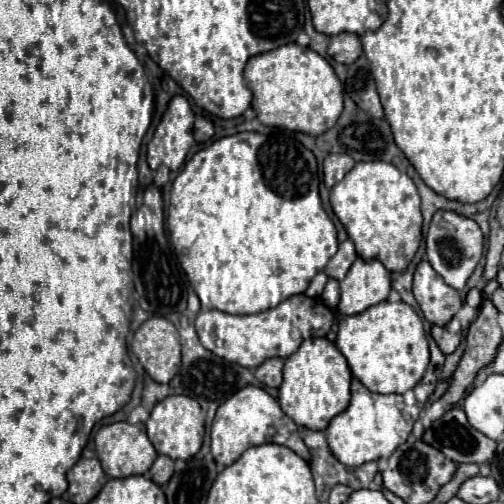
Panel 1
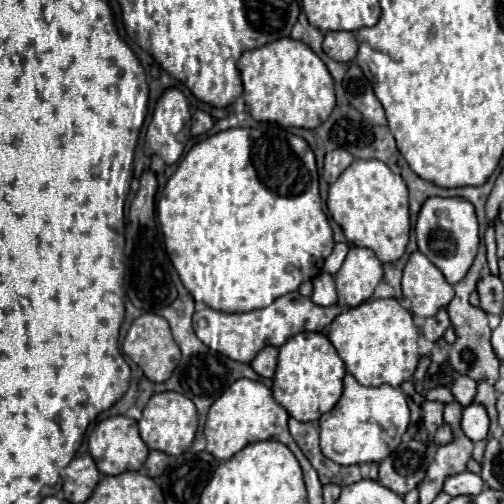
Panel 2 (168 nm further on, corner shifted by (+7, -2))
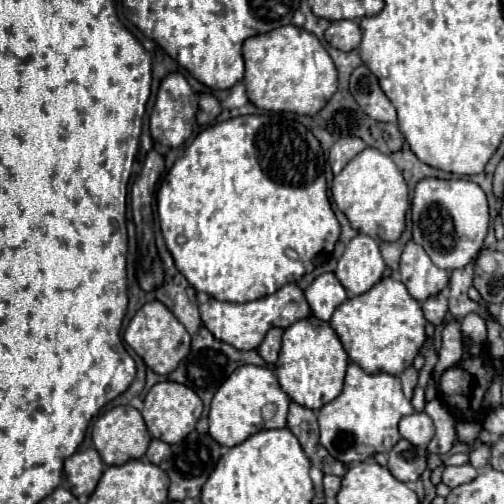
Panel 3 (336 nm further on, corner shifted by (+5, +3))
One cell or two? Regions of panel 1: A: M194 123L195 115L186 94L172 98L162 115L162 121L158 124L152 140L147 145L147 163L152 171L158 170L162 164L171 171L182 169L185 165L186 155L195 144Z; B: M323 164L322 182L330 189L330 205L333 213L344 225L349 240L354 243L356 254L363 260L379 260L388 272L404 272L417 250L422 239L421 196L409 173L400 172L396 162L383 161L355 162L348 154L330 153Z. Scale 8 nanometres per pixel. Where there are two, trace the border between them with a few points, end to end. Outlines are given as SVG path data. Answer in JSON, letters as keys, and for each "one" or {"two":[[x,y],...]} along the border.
{"A":"one","B":{"two":[[357,163],[344,177],[330,189]]}}

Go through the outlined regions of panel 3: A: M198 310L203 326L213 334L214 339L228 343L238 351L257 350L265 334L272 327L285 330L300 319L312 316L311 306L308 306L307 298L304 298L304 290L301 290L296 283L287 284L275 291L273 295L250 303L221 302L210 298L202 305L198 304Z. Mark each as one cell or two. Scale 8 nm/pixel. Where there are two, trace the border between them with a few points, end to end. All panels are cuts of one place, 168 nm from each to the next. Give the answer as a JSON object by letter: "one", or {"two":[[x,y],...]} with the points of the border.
{"A":"one"}

